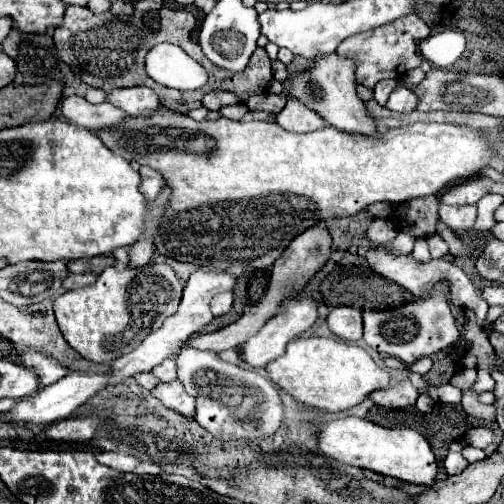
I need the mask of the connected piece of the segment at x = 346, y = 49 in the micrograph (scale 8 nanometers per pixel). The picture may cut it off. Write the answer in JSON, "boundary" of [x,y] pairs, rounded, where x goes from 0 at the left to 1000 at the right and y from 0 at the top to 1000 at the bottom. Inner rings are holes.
{"boundary":[[[810,28],[802,36],[790,36],[790,44],[754,52],[746,60],[730,60],[730,63],[714,63],[702,67],[694,75],[687,75],[675,91],[671,91],[671,107],[675,111],[694,111],[706,115],[706,159],[710,167],[722,167],[730,175],[742,175],[746,163],[762,159],[762,155],[782,155],[782,159],[798,159],[798,151],[817,139],[829,135],[837,123],[837,107],[829,95],[829,83],[853,71],[853,56],[841,40],[833,40],[825,28]]]}

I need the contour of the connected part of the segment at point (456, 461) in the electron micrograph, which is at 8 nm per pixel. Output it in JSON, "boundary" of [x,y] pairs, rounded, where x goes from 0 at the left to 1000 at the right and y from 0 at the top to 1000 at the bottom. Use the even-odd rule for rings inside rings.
{"boundary":[[[893,897],[881,913],[881,929],[885,937],[897,944],[897,940],[913,940],[921,929],[929,925],[929,917],[921,913],[921,905],[913,897]]]}

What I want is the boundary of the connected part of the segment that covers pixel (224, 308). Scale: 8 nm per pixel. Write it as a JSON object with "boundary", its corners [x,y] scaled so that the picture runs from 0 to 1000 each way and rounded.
{"boundary":[[[440,579],[440,583],[429,583],[417,599],[417,611],[421,611],[421,623],[425,627],[440,627],[448,623],[456,611],[460,611],[460,579]]]}

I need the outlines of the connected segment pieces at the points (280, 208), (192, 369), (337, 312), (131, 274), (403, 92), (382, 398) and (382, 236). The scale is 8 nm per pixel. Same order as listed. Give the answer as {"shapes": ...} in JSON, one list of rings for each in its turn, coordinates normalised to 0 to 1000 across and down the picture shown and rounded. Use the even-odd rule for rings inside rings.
{"shapes":[[[[317,214],[310,226],[298,226],[298,234],[278,234],[278,230],[254,230],[254,242],[246,242],[242,254],[230,258],[198,258],[190,262],[190,270],[218,290],[218,298],[226,306],[238,306],[250,317],[266,317],[282,329],[298,329],[306,337],[313,337],[325,349],[325,365],[341,377],[337,397],[329,405],[329,421],[313,440],[313,460],[306,468],[310,480],[310,500],[321,508],[337,508],[353,520],[377,520],[389,528],[421,528],[425,536],[437,540],[456,540],[468,532],[532,532],[540,528],[556,504],[567,496],[567,488],[603,456],[611,456],[615,448],[623,448],[635,437],[651,437],[655,429],[698,429],[706,421],[714,421],[718,413],[730,413],[742,401],[774,401],[774,405],[794,405],[817,393],[845,393],[853,385],[873,381],[877,373],[905,365],[921,353],[937,353],[944,345],[952,345],[960,333],[972,329],[972,317],[980,313],[980,302],[972,298],[964,274],[948,262],[937,258],[929,250],[901,250],[901,246],[845,246],[845,242],[825,242],[802,254],[782,254],[770,258],[762,266],[762,274],[726,274],[726,270],[706,270],[706,266],[683,266],[659,250],[647,250],[639,258],[627,262],[611,262],[611,266],[583,266],[571,258],[560,258],[548,242],[460,242],[452,234],[433,234],[425,242],[389,242],[369,226],[353,226],[341,222],[333,214]]],[[[361,690],[349,706],[353,754],[389,794],[389,837],[437,873],[536,869],[560,845],[563,806],[544,762],[508,734],[444,718],[429,698]]],[[[671,607],[651,623],[651,651],[683,675],[706,679],[718,671],[718,619],[694,607]]],[[[294,524],[286,532],[210,532],[194,560],[175,571],[135,575],[123,587],[107,595],[107,619],[115,647],[131,671],[131,679],[171,714],[218,722],[222,710],[234,710],[238,702],[254,702],[254,694],[266,694],[302,655],[313,655],[333,627],[341,627],[353,615],[357,591],[361,591],[365,563],[353,556],[345,536],[333,524]]],[[[790,167],[790,175],[782,175],[782,183],[774,187],[766,214],[782,218],[782,222],[817,222],[825,214],[829,198],[833,194],[825,194],[817,175],[810,175],[806,167]]],[[[798,754],[798,758],[790,758],[778,770],[746,774],[742,782],[734,782],[734,790],[750,806],[766,806],[766,810],[810,810],[810,806],[825,802],[829,774],[813,762],[813,754]]],[[[746,433],[734,452],[730,452],[730,472],[738,484],[762,484],[762,480],[774,480],[782,476],[790,464],[786,456],[786,444],[770,433]]]]}

